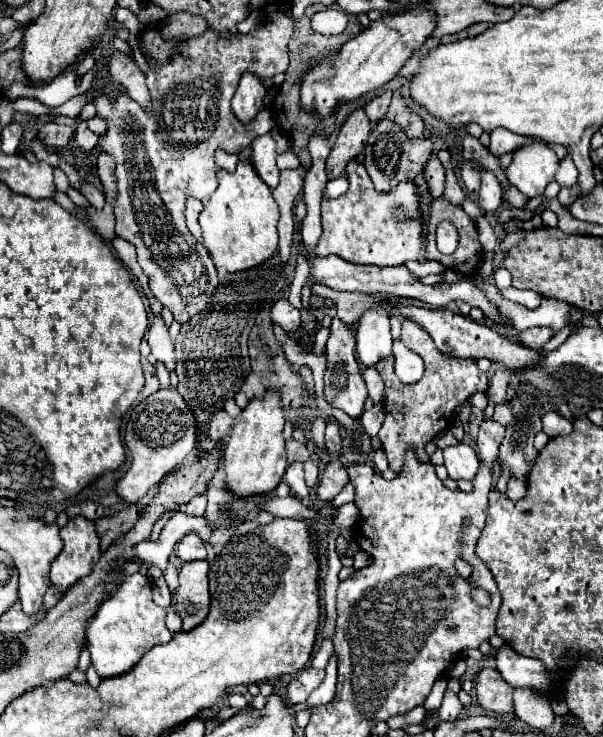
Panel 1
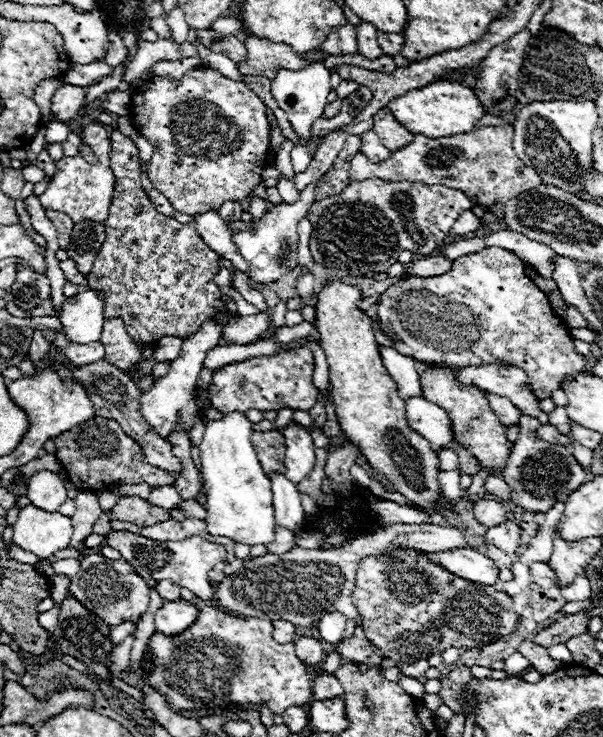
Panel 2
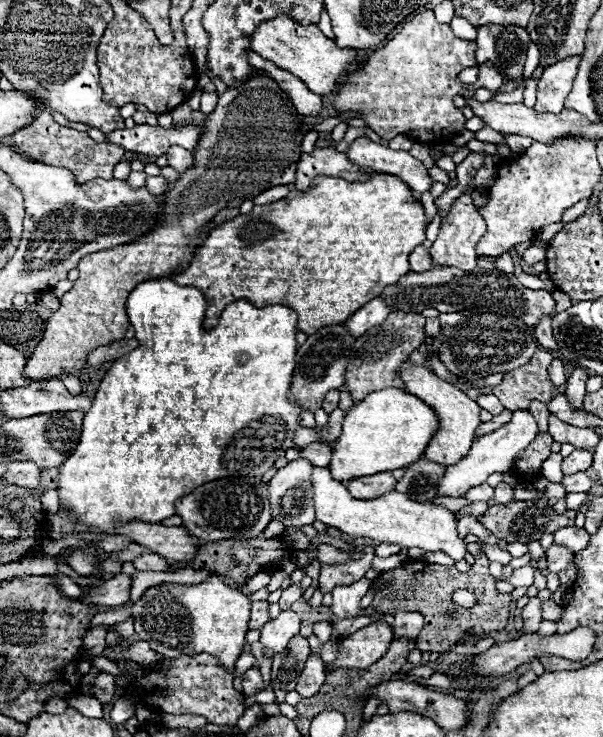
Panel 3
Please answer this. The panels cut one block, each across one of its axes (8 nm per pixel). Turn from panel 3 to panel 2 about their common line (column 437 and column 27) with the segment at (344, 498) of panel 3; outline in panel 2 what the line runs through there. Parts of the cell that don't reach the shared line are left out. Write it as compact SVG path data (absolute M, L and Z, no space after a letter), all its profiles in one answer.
M28 504L20 510L14 524L14 544L40 558L52 556L56 550L68 548L72 538L72 522L68 516L50 514Z

